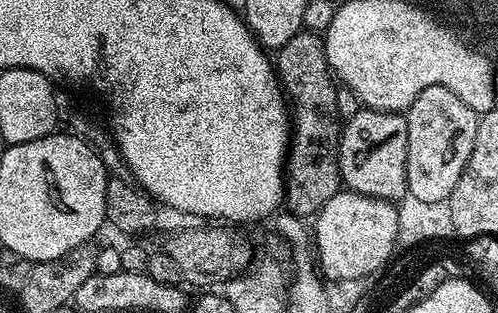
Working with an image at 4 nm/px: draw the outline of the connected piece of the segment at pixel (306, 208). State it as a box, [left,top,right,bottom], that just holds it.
[276,31,343,219]

